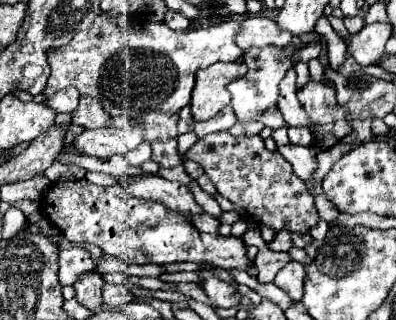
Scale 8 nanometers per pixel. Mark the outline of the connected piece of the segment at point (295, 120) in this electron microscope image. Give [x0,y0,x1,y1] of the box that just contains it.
[278,69,314,131]

